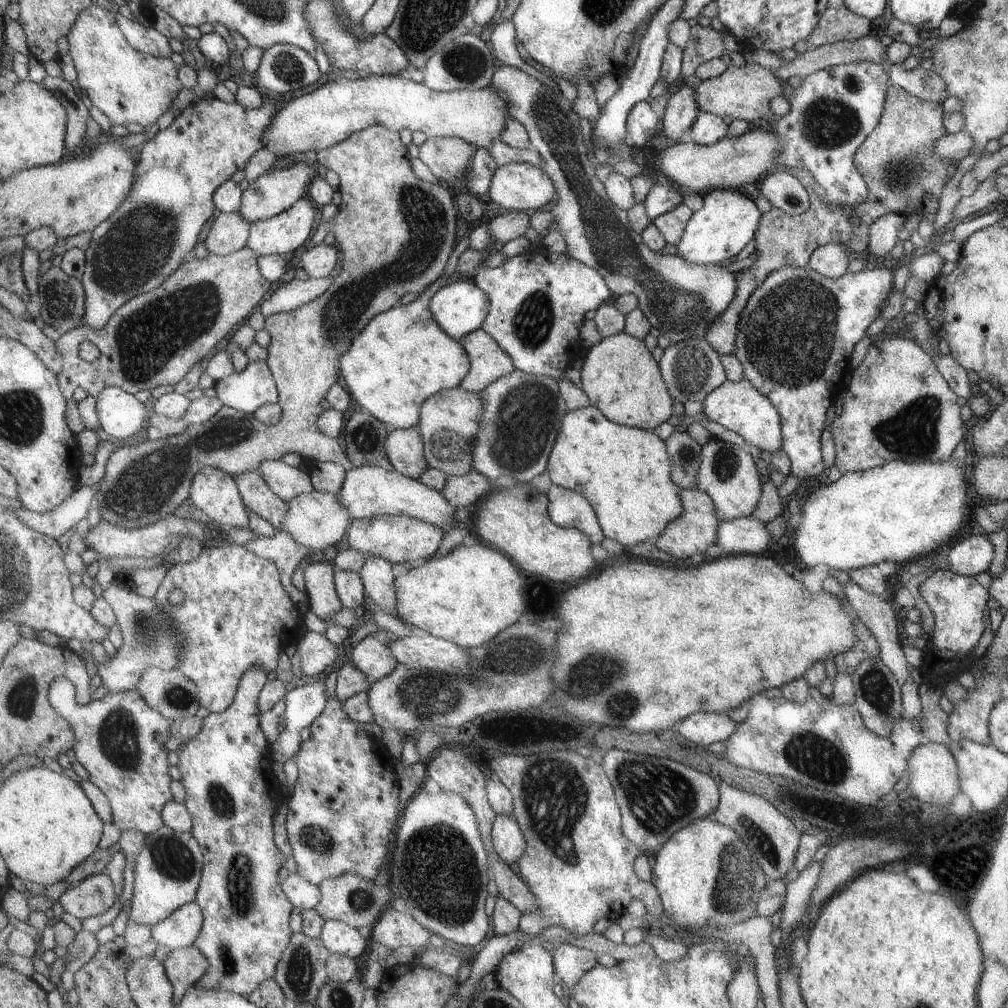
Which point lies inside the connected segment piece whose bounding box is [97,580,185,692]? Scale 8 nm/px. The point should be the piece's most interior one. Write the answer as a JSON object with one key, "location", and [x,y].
{"location":[151,639]}

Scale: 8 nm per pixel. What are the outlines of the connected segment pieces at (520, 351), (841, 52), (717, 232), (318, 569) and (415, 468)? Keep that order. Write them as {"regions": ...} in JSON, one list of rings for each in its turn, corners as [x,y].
{"regions":[[[[539,246],[537,250],[527,250],[521,256],[509,258],[501,268],[481,268],[473,278],[489,296],[491,296],[491,316],[483,324],[483,330],[487,330],[505,352],[511,354],[515,360],[515,368],[521,372],[529,372],[535,376],[549,376],[557,378],[561,382],[567,368],[571,368],[573,360],[577,358],[571,348],[577,342],[577,348],[581,344],[581,324],[583,314],[587,310],[597,310],[607,298],[611,298],[611,290],[603,276],[579,260],[575,260],[569,252],[565,254],[551,254],[545,250],[545,246]]],[[[867,34],[865,38],[859,38],[855,42],[837,42],[837,44],[823,44],[813,50],[801,48],[801,56],[791,60],[787,66],[781,66],[773,74],[785,82],[789,76],[799,74],[801,78],[815,74],[819,70],[827,70],[831,66],[843,66],[851,62],[873,62],[881,64],[885,70],[889,70],[885,62],[887,46],[879,44],[877,36]]],[[[715,188],[711,192],[705,192],[701,198],[703,206],[687,222],[683,238],[677,244],[677,256],[689,264],[717,266],[717,262],[737,254],[753,238],[753,234],[757,234],[761,226],[761,214],[753,200],[739,194],[737,190]]],[[[315,558],[305,568],[305,590],[309,592],[307,604],[309,610],[325,622],[337,618],[337,614],[345,608],[339,590],[337,590],[337,572],[327,562]]],[[[419,428],[411,430],[395,430],[387,440],[387,456],[395,464],[397,472],[419,480],[429,468],[425,440]]]]}

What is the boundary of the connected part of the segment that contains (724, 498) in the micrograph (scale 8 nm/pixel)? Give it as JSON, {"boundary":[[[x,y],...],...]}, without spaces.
{"boundary":[[[711,436],[711,440],[701,450],[701,466],[697,474],[697,490],[711,496],[717,510],[719,522],[731,522],[739,518],[747,518],[757,510],[761,500],[761,482],[755,470],[753,458],[735,444],[721,442]]]}

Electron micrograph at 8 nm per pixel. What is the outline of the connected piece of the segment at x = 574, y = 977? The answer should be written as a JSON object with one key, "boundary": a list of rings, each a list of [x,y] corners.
{"boundary":[[[559,944],[559,948],[555,948],[553,954],[555,954],[557,978],[561,982],[565,982],[569,988],[575,988],[579,984],[581,976],[597,966],[595,952],[577,948],[571,944]]]}

